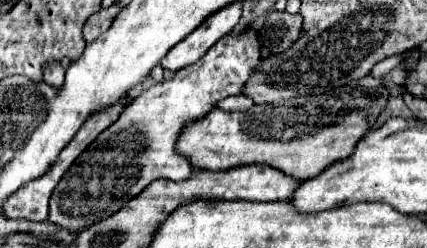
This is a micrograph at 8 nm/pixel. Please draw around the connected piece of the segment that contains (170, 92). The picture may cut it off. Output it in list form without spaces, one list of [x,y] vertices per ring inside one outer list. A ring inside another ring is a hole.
[[[248,28],[242,34],[220,38],[202,60],[176,72],[174,78],[150,86],[144,94],[134,98],[120,118],[104,130],[62,176],[50,196],[48,220],[70,232],[78,232],[118,212],[154,180],[186,180],[192,174],[192,166],[174,150],[180,128],[206,116],[216,100],[240,94],[240,88],[246,84],[258,62],[260,44],[256,40],[256,30]]]

